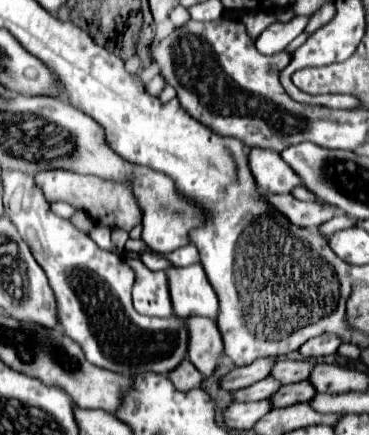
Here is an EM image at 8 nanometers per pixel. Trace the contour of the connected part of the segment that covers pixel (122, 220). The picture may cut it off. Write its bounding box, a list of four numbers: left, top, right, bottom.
[35,168,141,230]

